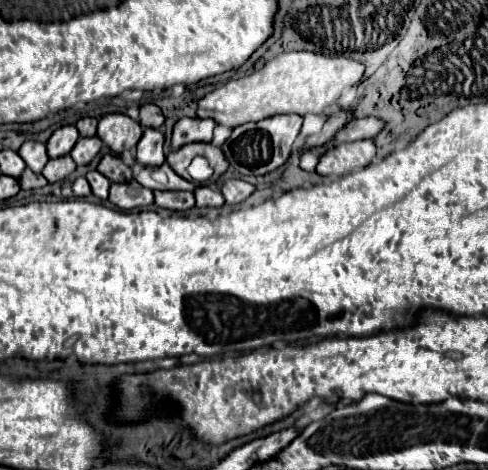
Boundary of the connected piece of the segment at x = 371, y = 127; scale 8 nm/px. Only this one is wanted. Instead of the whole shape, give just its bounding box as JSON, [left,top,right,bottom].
[335,117,383,141]

